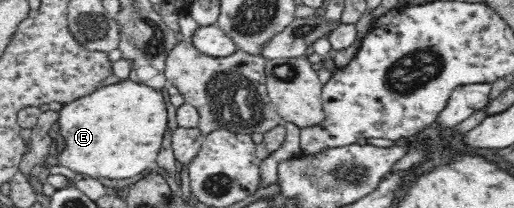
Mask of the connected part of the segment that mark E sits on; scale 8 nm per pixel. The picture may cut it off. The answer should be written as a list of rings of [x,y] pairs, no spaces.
[[[126,79],[116,85],[100,87],[90,95],[63,104],[58,114],[57,124],[63,143],[58,153],[59,165],[70,169],[78,178],[84,175],[84,177],[98,180],[128,179],[142,173],[144,169],[156,167],[168,122],[162,93]]]

